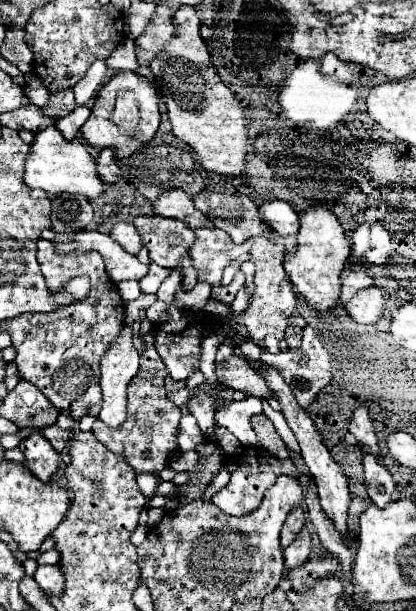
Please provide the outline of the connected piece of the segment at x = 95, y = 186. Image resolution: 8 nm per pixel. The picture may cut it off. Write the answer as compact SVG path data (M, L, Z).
M50 124L46 130L38 132L32 150L26 158L26 172L24 182L28 188L42 188L48 194L78 194L86 198L98 198L106 192L108 184L102 182L96 170L96 156L88 152L88 146L78 140L66 140L54 124Z

